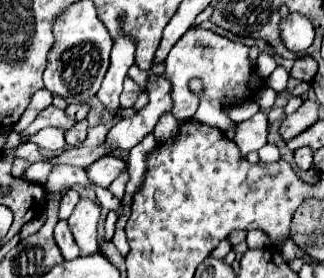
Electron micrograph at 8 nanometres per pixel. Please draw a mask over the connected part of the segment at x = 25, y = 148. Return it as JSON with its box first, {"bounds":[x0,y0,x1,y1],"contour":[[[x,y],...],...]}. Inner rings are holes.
{"bounds":[16,142,50,162],"contour":[[[28,142],[28,144],[22,144],[20,148],[18,148],[18,152],[16,152],[20,158],[26,158],[28,162],[40,162],[40,160],[50,160],[48,156],[44,156],[44,154],[40,154],[40,148],[36,146],[36,144],[32,144],[32,142]]]}

